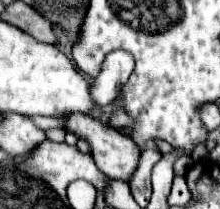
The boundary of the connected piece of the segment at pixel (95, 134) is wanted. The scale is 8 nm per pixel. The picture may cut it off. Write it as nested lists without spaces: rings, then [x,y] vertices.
[[[69,113],[69,115],[59,115],[57,119],[61,119],[65,123],[65,131],[69,131],[89,143],[91,157],[95,159],[95,165],[99,167],[101,173],[105,173],[109,179],[129,181],[129,173],[133,173],[133,169],[137,167],[137,157],[139,157],[139,149],[133,145],[133,141],[129,141],[129,137],[123,137],[123,133],[101,123],[99,119],[93,119],[91,115]]]

